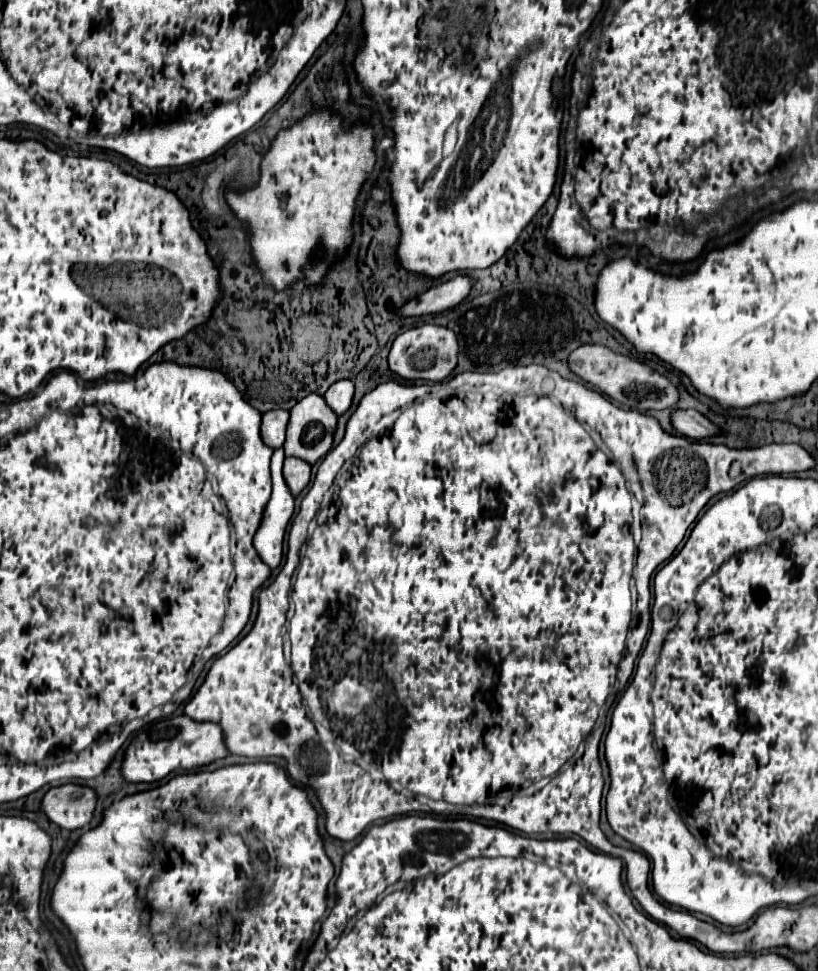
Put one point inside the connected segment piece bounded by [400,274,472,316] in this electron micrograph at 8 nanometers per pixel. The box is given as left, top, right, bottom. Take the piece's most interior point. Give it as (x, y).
(439, 298)

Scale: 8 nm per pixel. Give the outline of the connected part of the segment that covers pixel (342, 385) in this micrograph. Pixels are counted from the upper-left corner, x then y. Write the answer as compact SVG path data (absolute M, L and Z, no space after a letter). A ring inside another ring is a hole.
M340 380L336 384L332 384L328 388L328 392L324 394L328 406L342 416L346 410L350 410L352 406L352 398L354 398L354 382L352 380Z

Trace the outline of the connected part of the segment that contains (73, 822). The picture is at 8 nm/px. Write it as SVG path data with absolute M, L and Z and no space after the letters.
M62 784L50 788L42 800L46 816L66 830L76 830L92 822L98 794L80 784Z

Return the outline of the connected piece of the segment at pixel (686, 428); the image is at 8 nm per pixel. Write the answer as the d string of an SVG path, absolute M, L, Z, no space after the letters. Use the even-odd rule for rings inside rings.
M674 410L672 412L672 424L676 426L678 432L682 432L688 438L702 440L710 436L722 434L722 428L712 424L704 414L696 410Z

